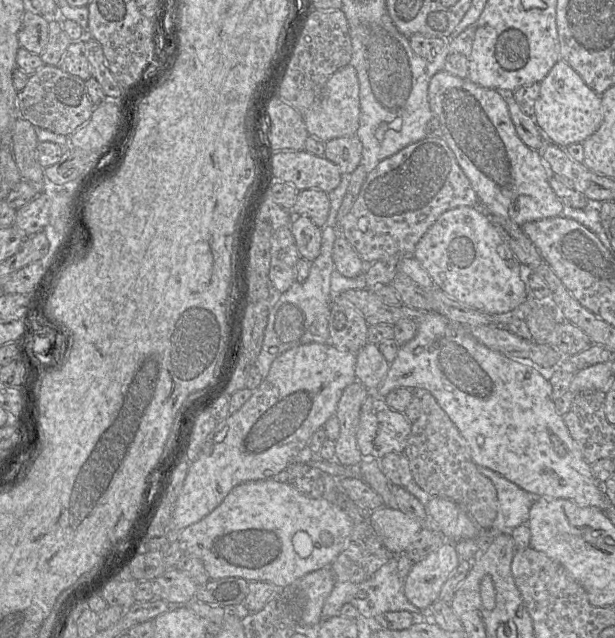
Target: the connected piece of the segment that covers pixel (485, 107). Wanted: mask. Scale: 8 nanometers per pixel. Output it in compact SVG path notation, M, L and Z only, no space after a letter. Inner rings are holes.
M441 70L429 82L428 99L433 116L438 117L441 123L441 138L453 151L458 165L469 179L478 196L480 208L485 212L508 218L519 226L561 215L564 204L550 186L549 169L540 151L529 148L517 135L505 94Z

